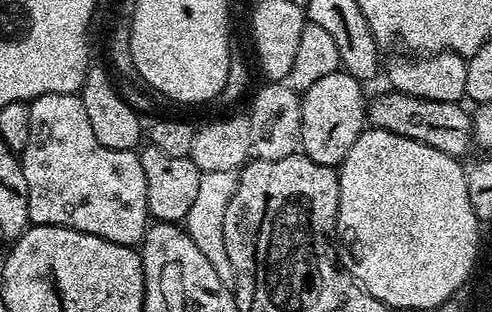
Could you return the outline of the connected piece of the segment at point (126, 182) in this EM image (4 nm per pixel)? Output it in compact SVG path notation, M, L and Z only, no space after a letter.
M79 93L43 94L32 99L30 103L30 136L22 153L22 165L25 172L26 188L29 190L29 223L38 226L68 226L78 232L86 232L90 236L98 236L102 240L110 240L114 244L139 247L144 241L144 233L150 225L148 201L146 200L146 172L142 172L140 156L136 150L111 150L98 144L94 132L90 129L90 120L86 116L86 104L82 104Z

